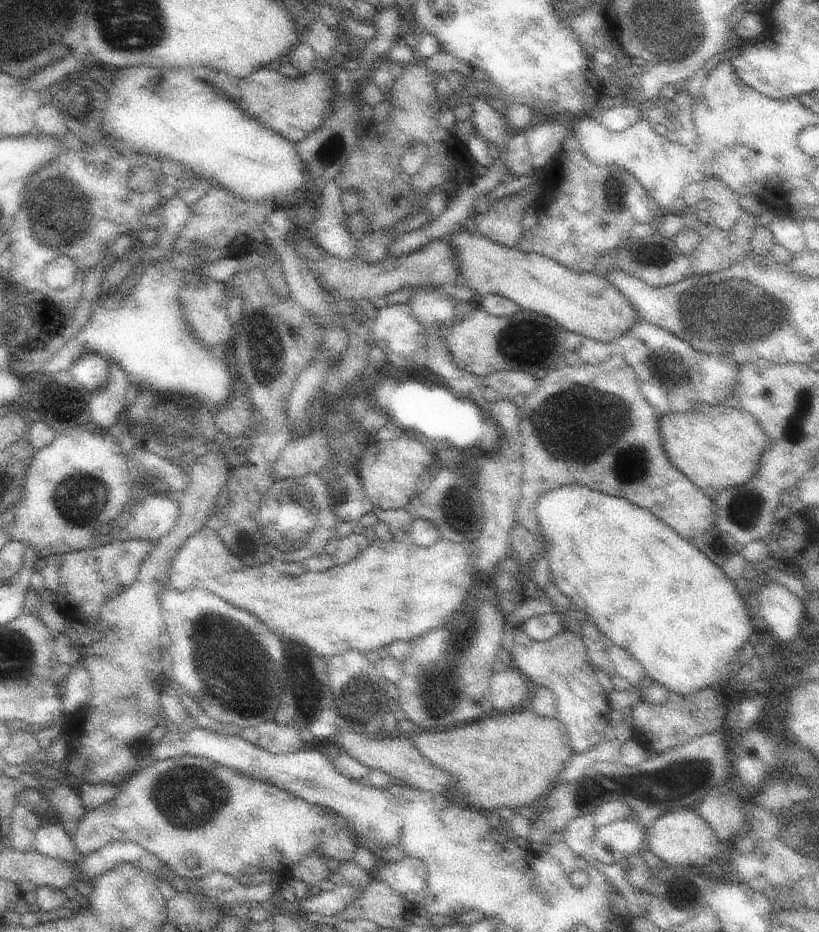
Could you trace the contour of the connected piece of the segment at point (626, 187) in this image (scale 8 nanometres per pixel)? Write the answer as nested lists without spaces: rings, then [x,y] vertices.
[[[575,128],[565,132],[559,154],[543,170],[543,196],[533,208],[537,226],[525,232],[519,246],[525,254],[545,256],[571,272],[591,274],[607,252],[625,244],[635,224],[657,224],[661,208],[643,192],[639,182],[619,166],[593,166],[581,152]]]

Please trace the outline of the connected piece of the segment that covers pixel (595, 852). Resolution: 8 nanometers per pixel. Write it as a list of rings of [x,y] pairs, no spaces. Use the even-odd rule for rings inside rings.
[[[631,816],[627,820],[595,826],[589,852],[591,852],[591,858],[595,858],[605,866],[611,866],[611,864],[625,866],[633,854],[643,854],[645,848],[647,848],[645,830]]]

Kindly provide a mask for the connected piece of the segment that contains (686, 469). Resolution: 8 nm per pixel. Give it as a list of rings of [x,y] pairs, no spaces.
[[[697,404],[691,410],[659,414],[661,446],[673,468],[677,468],[699,490],[735,488],[757,476],[761,452],[769,446],[769,436],[757,426],[751,414],[739,408]]]

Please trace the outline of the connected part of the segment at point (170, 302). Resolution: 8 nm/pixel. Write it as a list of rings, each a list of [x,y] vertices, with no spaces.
[[[159,260],[141,268],[141,276],[131,282],[125,296],[99,296],[97,302],[91,304],[91,318],[85,322],[81,330],[69,330],[59,350],[47,360],[45,372],[55,374],[57,370],[71,370],[77,358],[85,354],[97,354],[105,362],[115,360],[129,376],[139,376],[139,382],[151,390],[185,390],[187,394],[205,402],[205,406],[213,406],[211,412],[221,410],[229,402],[231,396],[231,372],[223,364],[221,358],[215,358],[209,350],[201,348],[197,340],[187,330],[187,324],[179,306],[179,290],[183,288],[183,272],[173,264],[173,260]]]

